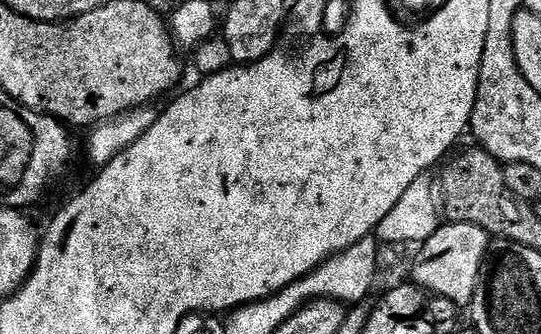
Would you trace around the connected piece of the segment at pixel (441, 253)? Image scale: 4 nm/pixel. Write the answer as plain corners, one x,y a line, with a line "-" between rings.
444,222
418,248
415,264
411,267
414,286
448,299
456,308
470,308
479,284
479,271
487,257
489,236
485,229
468,223

